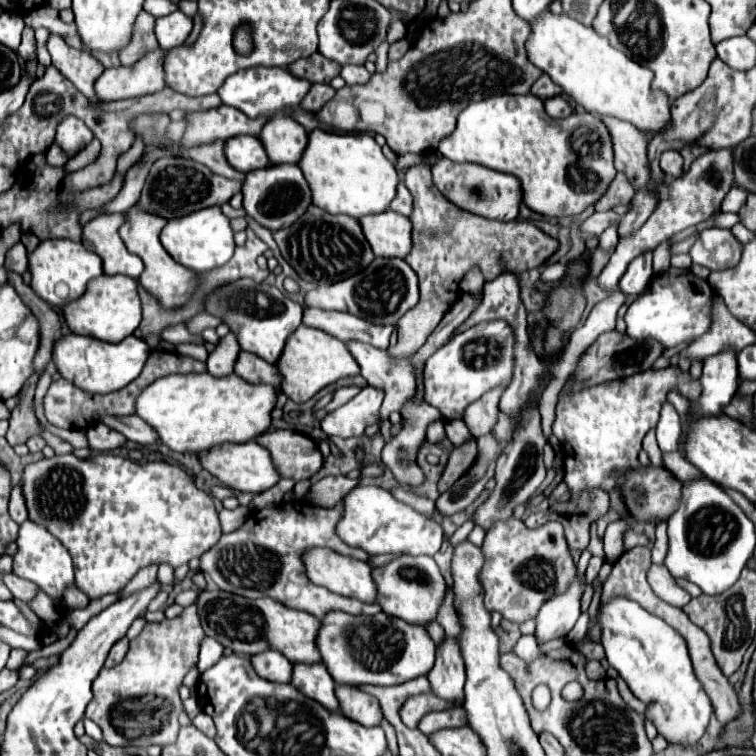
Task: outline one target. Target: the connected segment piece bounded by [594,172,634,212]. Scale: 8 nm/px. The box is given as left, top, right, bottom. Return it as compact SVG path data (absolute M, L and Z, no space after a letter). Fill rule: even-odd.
M618 172L616 178L614 178L614 182L610 184L608 194L604 194L604 198L600 198L594 208L596 208L598 212L612 210L616 204L626 204L626 202L630 202L632 198L634 198L634 188L632 188L632 184L624 178L624 174Z

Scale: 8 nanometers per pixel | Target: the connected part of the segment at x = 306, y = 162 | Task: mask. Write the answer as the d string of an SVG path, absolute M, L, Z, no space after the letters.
M314 128L310 132L310 146L306 154L302 154L298 166L312 190L316 206L330 214L348 214L352 218L386 210L400 182L396 168L388 162L370 134L334 134Z

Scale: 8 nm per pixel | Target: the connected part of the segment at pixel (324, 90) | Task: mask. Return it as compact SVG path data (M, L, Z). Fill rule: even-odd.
M312 84L310 92L306 94L306 98L302 102L302 108L308 112L322 110L322 106L326 102L330 102L334 98L334 94L336 94L336 90L330 84Z

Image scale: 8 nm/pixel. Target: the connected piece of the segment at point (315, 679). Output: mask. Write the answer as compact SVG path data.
M296 662L292 666L292 684L312 700L318 700L328 710L338 710L338 700L334 694L334 680L330 678L324 664L306 666Z

